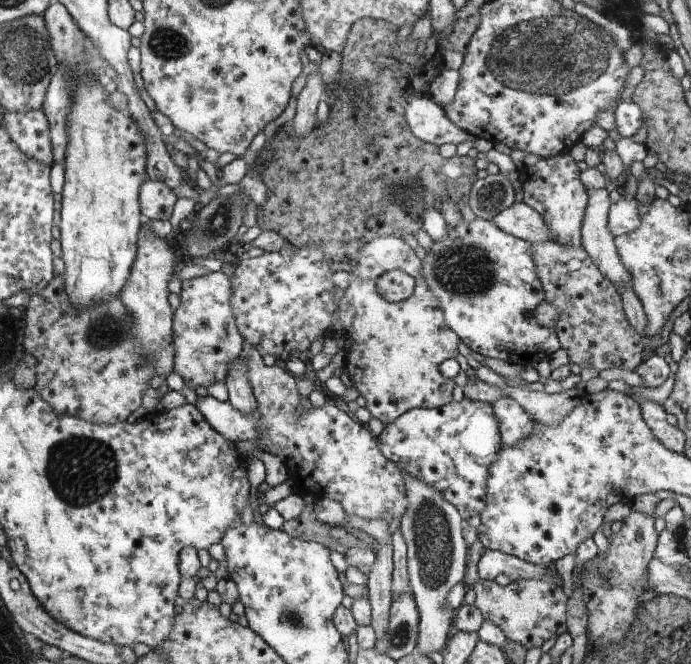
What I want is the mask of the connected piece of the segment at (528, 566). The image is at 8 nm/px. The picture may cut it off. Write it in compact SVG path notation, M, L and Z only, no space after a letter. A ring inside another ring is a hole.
M492 549L484 550L484 554L478 562L478 574L482 580L495 580L498 574L510 576L514 580L530 580L530 578L542 578L542 576L554 576L554 570L548 566L524 562L517 556L512 556Z

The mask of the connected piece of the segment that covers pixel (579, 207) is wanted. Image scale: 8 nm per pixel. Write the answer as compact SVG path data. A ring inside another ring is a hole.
M568 152L540 158L534 166L524 169L519 178L524 190L523 202L546 220L554 234L553 241L563 246L580 247L580 228L584 228L586 202L589 201L586 188L580 182L580 170Z

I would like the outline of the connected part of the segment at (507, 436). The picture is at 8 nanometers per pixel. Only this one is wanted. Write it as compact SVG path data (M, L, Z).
M508 396L498 398L492 406L500 424L501 442L505 446L517 446L518 442L533 434L535 423L516 400Z

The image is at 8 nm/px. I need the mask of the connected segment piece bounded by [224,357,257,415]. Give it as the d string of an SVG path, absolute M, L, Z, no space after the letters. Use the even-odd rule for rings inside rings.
M243 357L234 362L224 382L229 392L229 402L243 415L252 415L257 410L257 400L247 377L247 365Z

